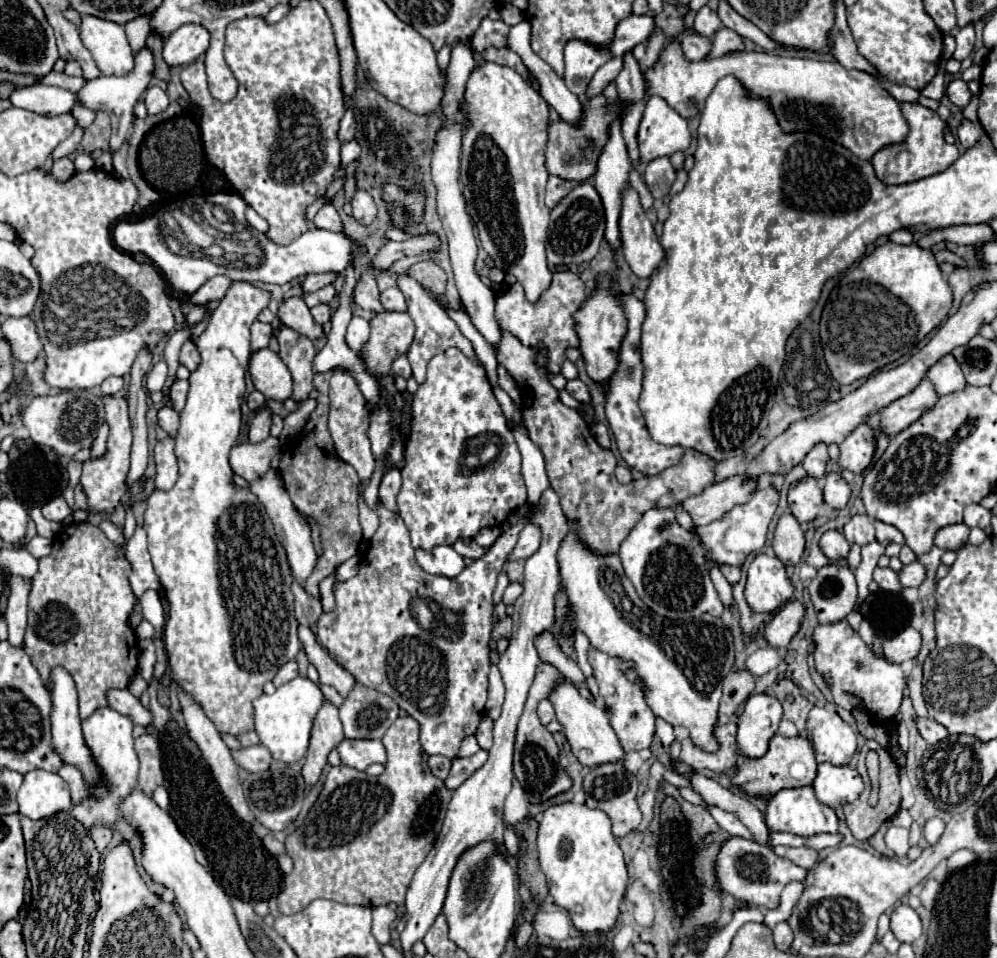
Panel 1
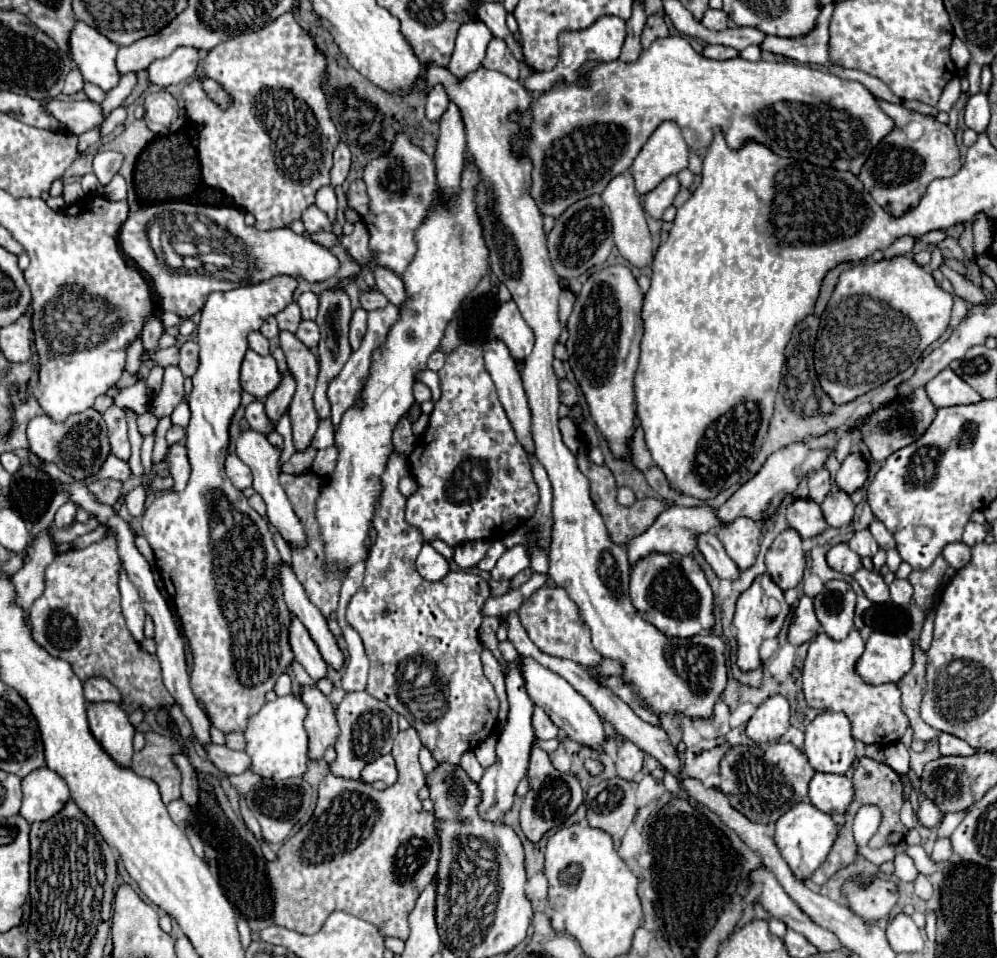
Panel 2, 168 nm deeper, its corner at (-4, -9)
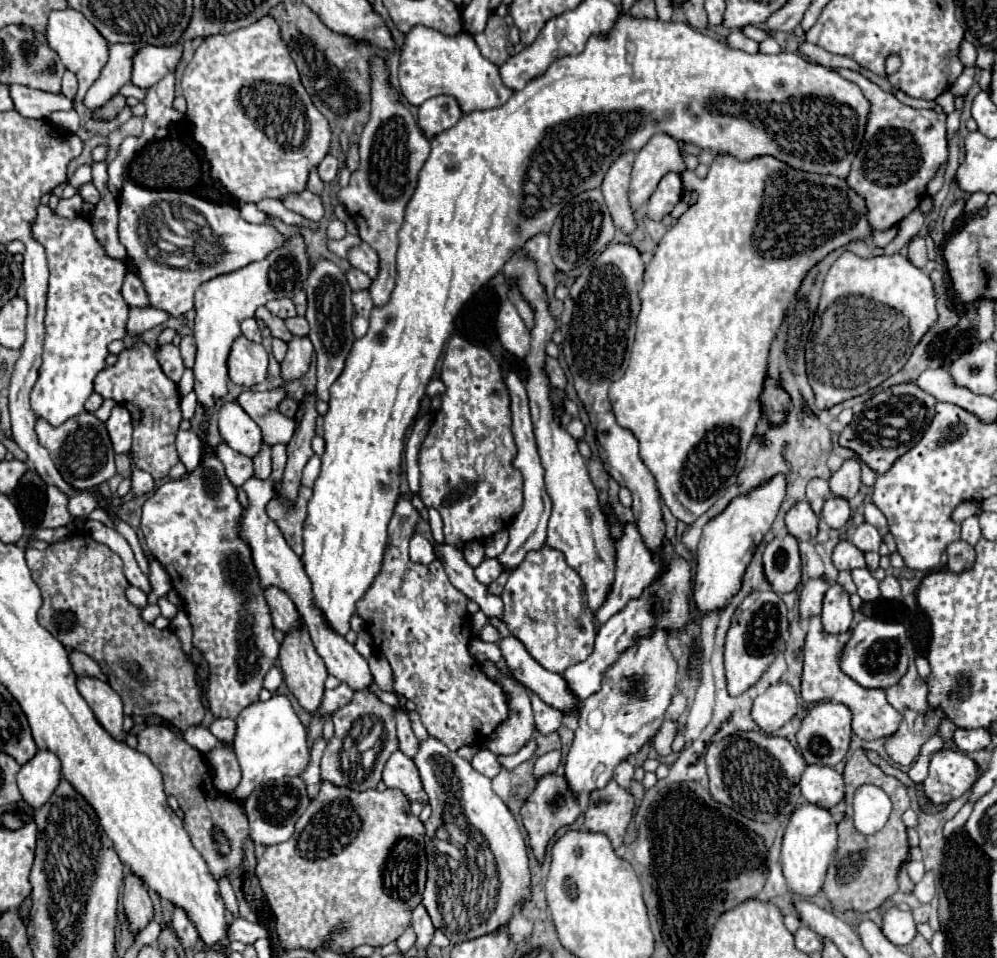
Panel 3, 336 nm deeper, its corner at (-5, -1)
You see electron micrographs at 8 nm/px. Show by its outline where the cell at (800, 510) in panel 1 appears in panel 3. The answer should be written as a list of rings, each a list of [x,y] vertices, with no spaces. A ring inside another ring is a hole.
[[[797,502],[785,516],[785,524],[789,534],[793,534],[797,540],[813,540],[817,536],[819,518],[815,516],[809,502]]]

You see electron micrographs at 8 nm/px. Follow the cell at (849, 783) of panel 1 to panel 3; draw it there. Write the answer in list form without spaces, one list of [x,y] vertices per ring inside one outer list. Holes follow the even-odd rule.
[[[807,766],[799,786],[807,802],[827,810],[839,804],[845,796],[845,780],[831,766]]]

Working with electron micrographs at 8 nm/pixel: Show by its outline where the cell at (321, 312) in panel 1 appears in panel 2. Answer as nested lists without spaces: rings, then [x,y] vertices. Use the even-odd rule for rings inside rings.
[[[312,320],[300,322],[300,326],[298,326],[298,330],[296,330],[296,338],[298,338],[306,348],[314,348],[316,342],[320,340],[320,332],[318,332],[316,322],[312,322]]]

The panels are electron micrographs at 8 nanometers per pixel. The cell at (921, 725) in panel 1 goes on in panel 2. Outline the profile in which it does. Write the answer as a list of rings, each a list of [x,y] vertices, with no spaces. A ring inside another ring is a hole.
[[[940,734],[940,740],[938,740],[938,746],[940,746],[940,754],[944,756],[972,756],[976,754],[976,748],[968,746],[964,740],[952,736],[952,734]]]

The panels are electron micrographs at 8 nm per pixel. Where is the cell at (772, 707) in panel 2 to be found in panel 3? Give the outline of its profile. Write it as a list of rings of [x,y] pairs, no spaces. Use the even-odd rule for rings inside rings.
[[[779,682],[769,686],[753,702],[751,716],[765,734],[777,732],[797,712],[797,694],[791,684]]]

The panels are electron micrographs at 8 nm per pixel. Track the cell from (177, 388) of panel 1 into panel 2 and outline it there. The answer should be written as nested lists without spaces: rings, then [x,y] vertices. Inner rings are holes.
[[[166,366],[164,368],[164,382],[160,392],[152,398],[152,414],[162,418],[170,416],[172,410],[184,402],[184,376],[178,366]]]

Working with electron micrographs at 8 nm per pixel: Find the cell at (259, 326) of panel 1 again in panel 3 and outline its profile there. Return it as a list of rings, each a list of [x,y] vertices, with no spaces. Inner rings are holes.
[[[253,318],[241,322],[241,332],[243,332],[243,336],[247,336],[253,342],[261,342],[261,332],[259,332],[259,326]]]

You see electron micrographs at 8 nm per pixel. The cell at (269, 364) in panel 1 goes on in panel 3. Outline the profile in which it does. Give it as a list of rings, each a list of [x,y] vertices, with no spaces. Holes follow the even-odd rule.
[[[241,336],[233,342],[227,366],[233,384],[251,388],[267,378],[269,356],[261,344],[255,344],[245,336]]]

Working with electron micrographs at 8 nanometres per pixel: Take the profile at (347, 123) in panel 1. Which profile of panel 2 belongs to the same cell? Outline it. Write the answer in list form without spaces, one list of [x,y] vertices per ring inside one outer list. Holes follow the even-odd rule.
[[[338,144],[334,150],[334,166],[330,170],[330,184],[340,186],[350,170],[350,150],[344,144]]]

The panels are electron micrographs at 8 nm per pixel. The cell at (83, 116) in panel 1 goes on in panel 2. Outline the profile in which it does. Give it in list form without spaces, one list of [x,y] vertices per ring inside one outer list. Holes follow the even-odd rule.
[[[120,106],[120,108],[116,108],[106,120],[104,120],[104,124],[102,124],[102,136],[108,136],[118,124],[122,124],[126,120],[126,110]]]

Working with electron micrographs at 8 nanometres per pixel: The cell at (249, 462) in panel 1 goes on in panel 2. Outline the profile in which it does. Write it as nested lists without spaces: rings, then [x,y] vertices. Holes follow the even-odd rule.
[[[228,454],[224,470],[238,490],[252,486],[252,470],[244,462],[240,462],[240,458],[236,458],[236,454]]]

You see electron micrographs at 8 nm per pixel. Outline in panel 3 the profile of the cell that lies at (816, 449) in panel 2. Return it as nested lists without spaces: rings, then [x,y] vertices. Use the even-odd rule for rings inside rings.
[[[775,474],[761,486],[755,486],[753,490],[735,496],[721,514],[717,514],[705,524],[697,548],[697,568],[693,588],[693,602],[699,612],[705,614],[709,610],[723,610],[731,596],[741,588],[743,572],[751,562],[757,544],[769,532],[779,512],[779,506],[785,500],[785,488],[787,488],[785,474]]]

